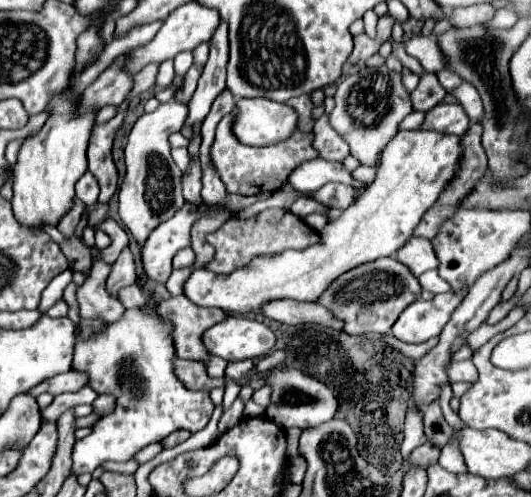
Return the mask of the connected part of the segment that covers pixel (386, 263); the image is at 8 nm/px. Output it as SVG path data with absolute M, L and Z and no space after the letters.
M383 257L371 263L363 263L363 267L355 267L341 277L337 277L319 297L319 305L331 311L337 321L343 321L343 331L349 335L365 335L365 333L389 333L397 317L403 313L407 305L421 297L421 287L417 277L393 257Z

